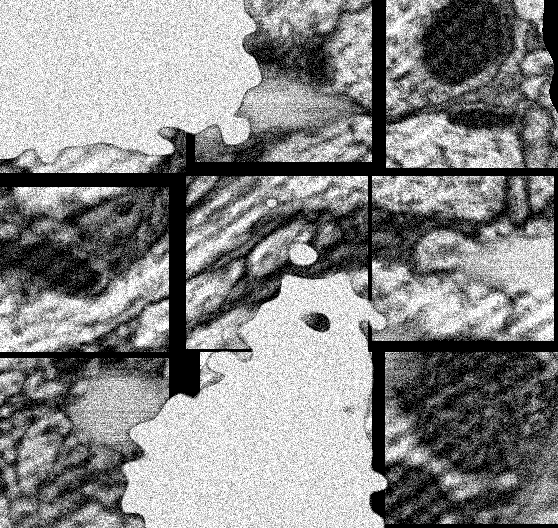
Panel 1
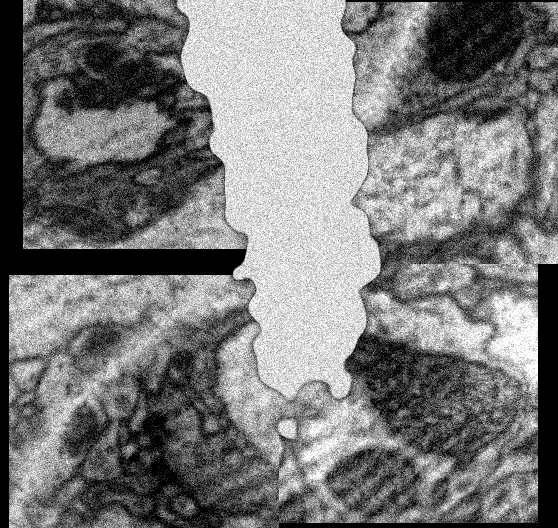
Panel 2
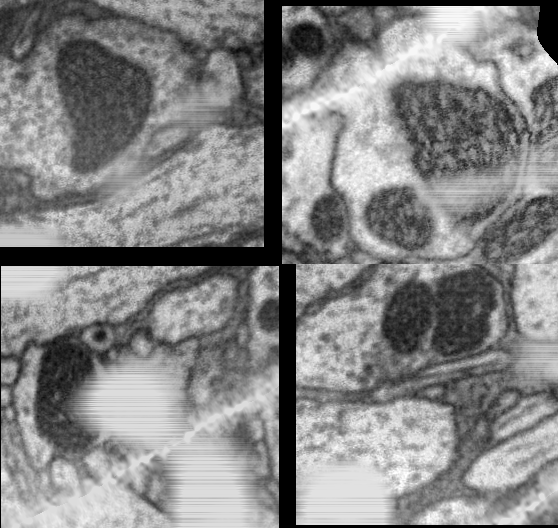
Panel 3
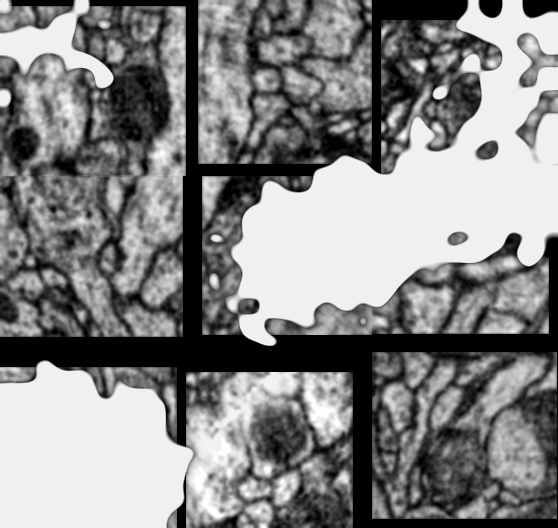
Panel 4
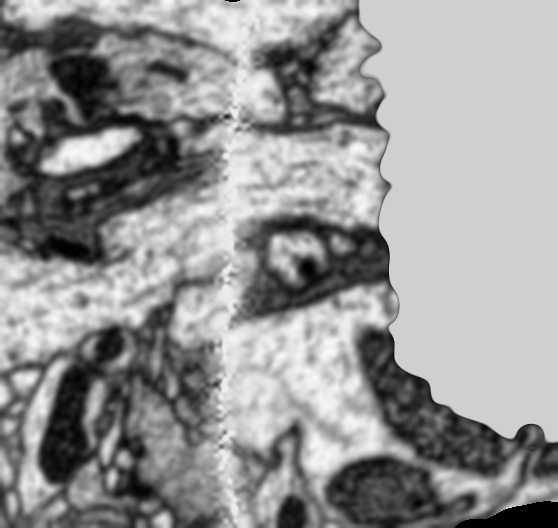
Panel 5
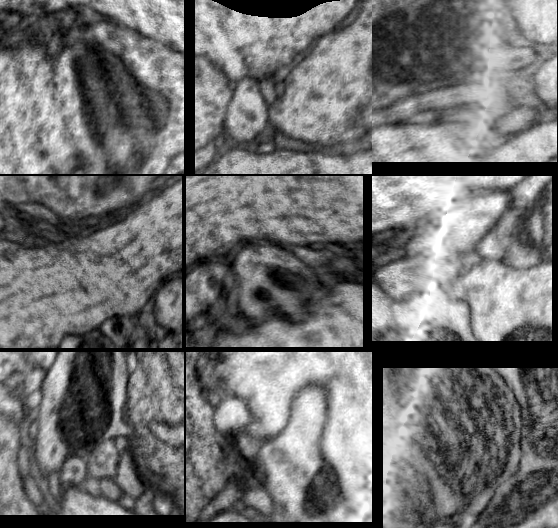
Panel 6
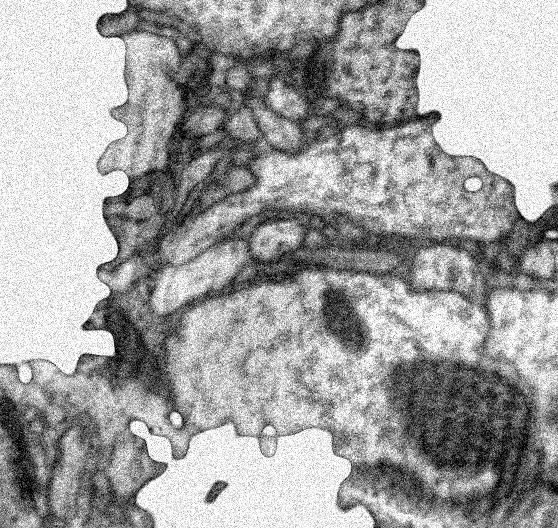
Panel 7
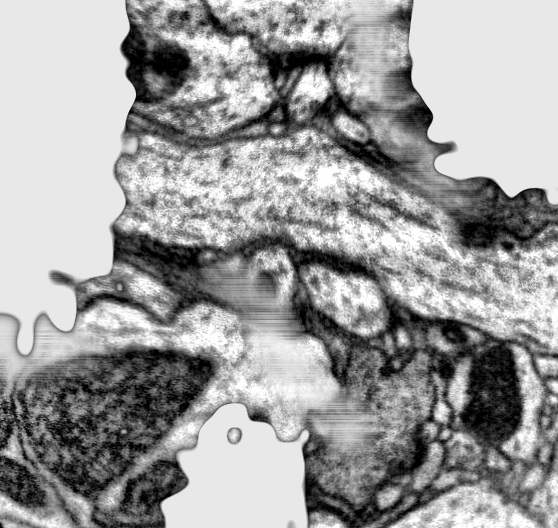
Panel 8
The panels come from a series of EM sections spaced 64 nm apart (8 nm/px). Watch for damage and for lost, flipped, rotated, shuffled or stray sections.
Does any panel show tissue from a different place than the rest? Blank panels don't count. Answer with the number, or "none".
4

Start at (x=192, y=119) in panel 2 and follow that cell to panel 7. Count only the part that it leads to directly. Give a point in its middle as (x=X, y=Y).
(x=205, y=120)

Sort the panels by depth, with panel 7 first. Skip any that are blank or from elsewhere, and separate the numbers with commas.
7, 1, 2, 5, 8, 6, 3

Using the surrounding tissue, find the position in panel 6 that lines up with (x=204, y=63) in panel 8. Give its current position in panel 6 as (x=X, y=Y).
(x=365, y=54)

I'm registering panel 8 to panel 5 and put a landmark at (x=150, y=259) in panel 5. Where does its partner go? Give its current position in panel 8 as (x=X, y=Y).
(x=394, y=242)

